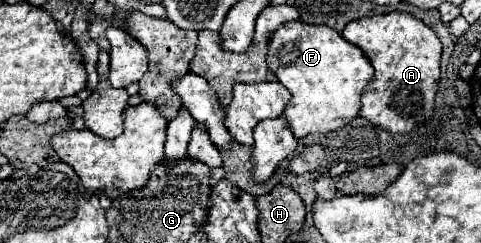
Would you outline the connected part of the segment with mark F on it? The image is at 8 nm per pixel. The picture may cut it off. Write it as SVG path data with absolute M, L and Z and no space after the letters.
M302 21L284 23L274 31L266 63L292 95L284 117L296 139L310 133L336 131L352 121L360 111L360 95L374 75L362 49L344 41L338 31L328 25L308 25Z

